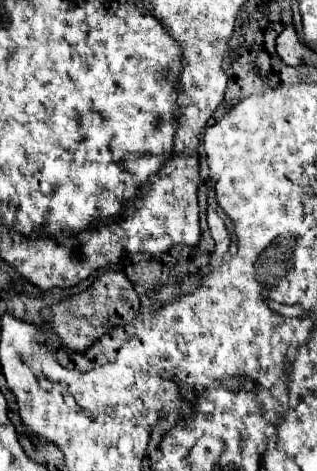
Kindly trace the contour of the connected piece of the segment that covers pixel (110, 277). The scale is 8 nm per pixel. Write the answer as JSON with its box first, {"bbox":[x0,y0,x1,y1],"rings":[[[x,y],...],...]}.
{"bbox":[48,270,140,354],"rings":[[[108,270],[100,274],[88,290],[56,302],[54,318],[50,320],[48,326],[54,330],[54,334],[58,336],[66,352],[72,352],[72,354],[86,352],[102,334],[110,330],[110,326],[132,322],[138,316],[138,308],[140,308],[138,294],[130,284],[130,280],[124,276],[124,272]]]}

